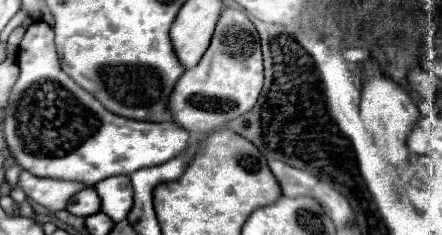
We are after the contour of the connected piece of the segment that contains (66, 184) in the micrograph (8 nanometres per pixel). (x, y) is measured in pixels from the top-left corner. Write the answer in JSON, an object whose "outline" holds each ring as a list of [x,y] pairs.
{"outline":[[[22,170],[18,184],[28,198],[42,204],[50,212],[64,210],[68,200],[74,194],[78,194],[84,188],[90,188],[88,184],[80,184],[80,182],[72,182],[72,180],[54,180],[54,178],[32,176],[26,170]]]}

